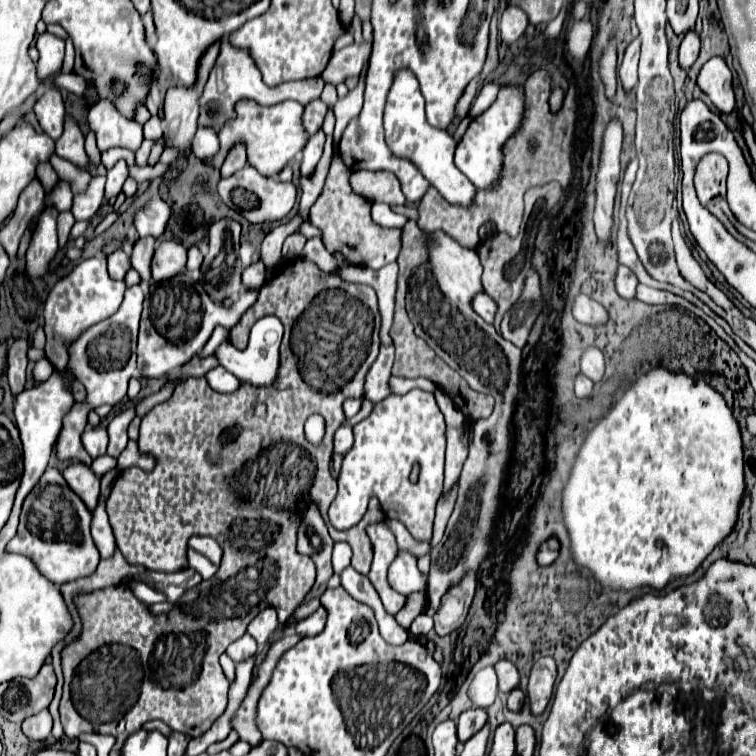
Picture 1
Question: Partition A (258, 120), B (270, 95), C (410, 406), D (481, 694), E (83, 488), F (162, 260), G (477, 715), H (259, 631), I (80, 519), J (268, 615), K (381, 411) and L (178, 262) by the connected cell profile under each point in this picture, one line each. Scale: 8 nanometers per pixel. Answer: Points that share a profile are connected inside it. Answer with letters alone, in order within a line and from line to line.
A
B
C K
D
E
F L
G
H J
I

